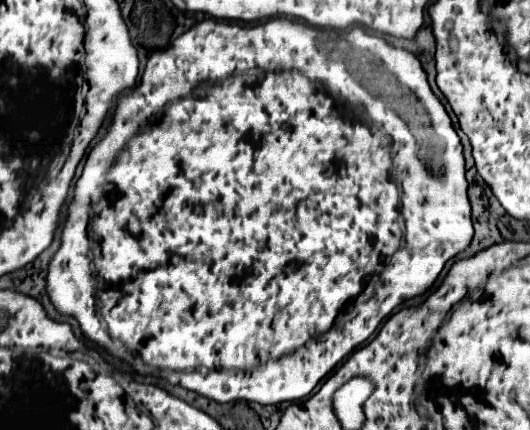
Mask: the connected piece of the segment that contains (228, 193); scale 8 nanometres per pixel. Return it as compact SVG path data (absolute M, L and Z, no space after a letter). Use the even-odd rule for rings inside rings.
M285 16L249 26L205 18L177 36L171 48L151 54L141 82L129 94L117 98L113 122L87 156L83 176L75 186L61 232L61 246L47 268L45 290L59 314L73 316L79 322L83 336L99 332L103 322L109 338L119 340L129 354L141 356L155 370L167 370L164 376L171 385L193 390L217 404L245 400L269 406L307 398L319 380L359 348L399 304L423 296L435 284L447 260L463 252L471 244L471 238L473 224L463 144L445 106L431 92L427 74L415 54L395 48L359 26L343 32L317 30ZM397 108L411 108L411 112L399 116ZM387 168L389 174L381 174ZM89 176L93 176L93 182L85 186L85 178ZM399 212L405 220L403 247L403 230L395 224Z

